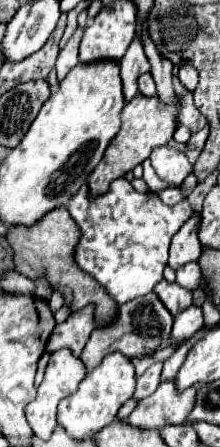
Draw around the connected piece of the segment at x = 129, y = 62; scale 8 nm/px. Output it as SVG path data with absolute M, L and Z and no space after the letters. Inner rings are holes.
M135 37L121 59L121 79L123 79L123 89L125 89L125 101L135 97L137 77L145 71L149 71L149 59L143 51L143 43L139 41L139 37Z

